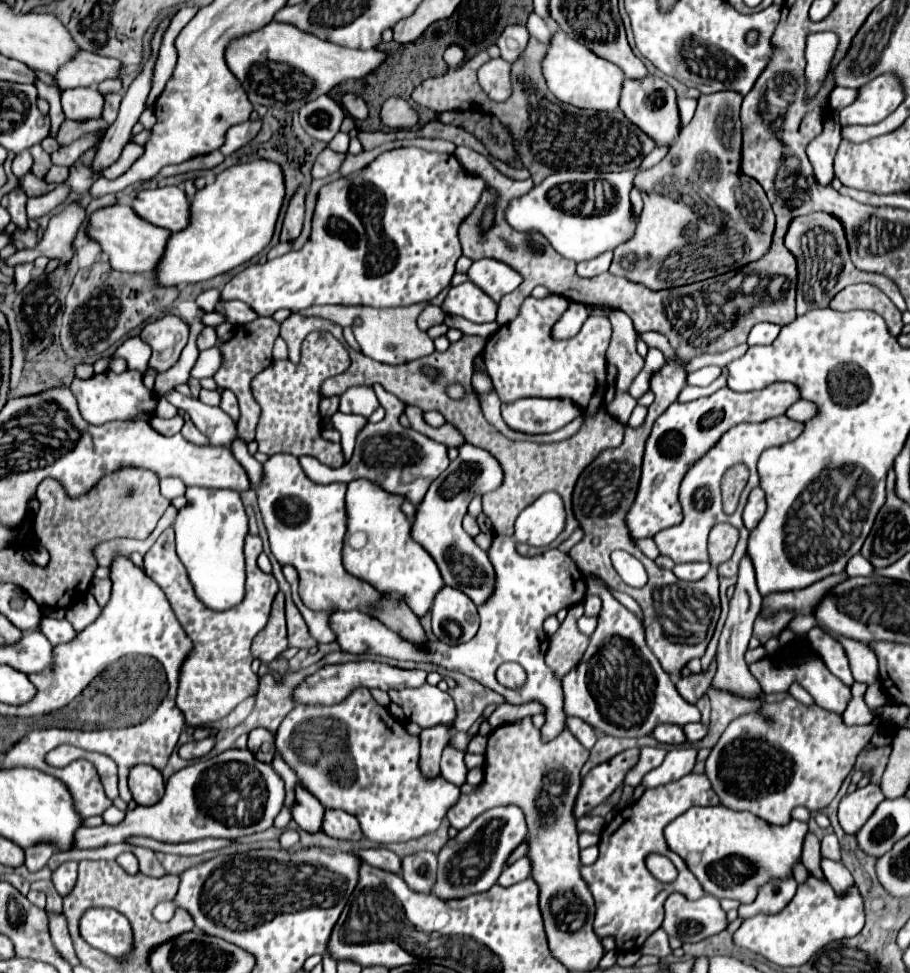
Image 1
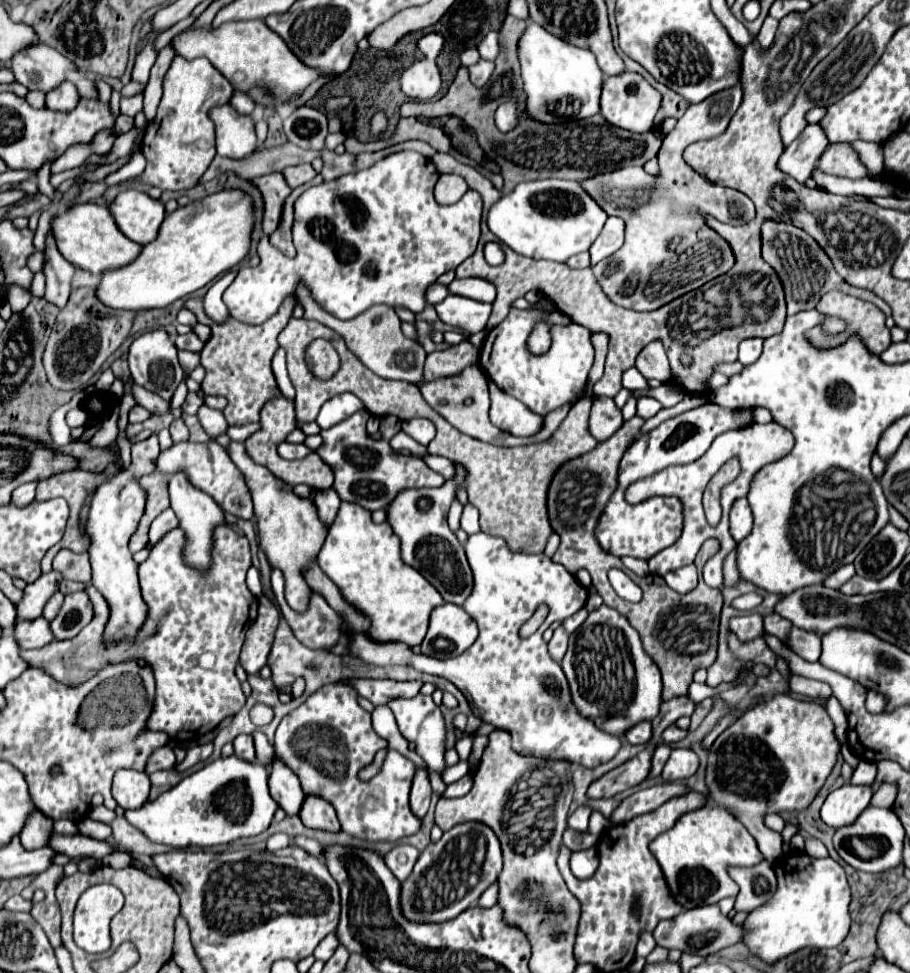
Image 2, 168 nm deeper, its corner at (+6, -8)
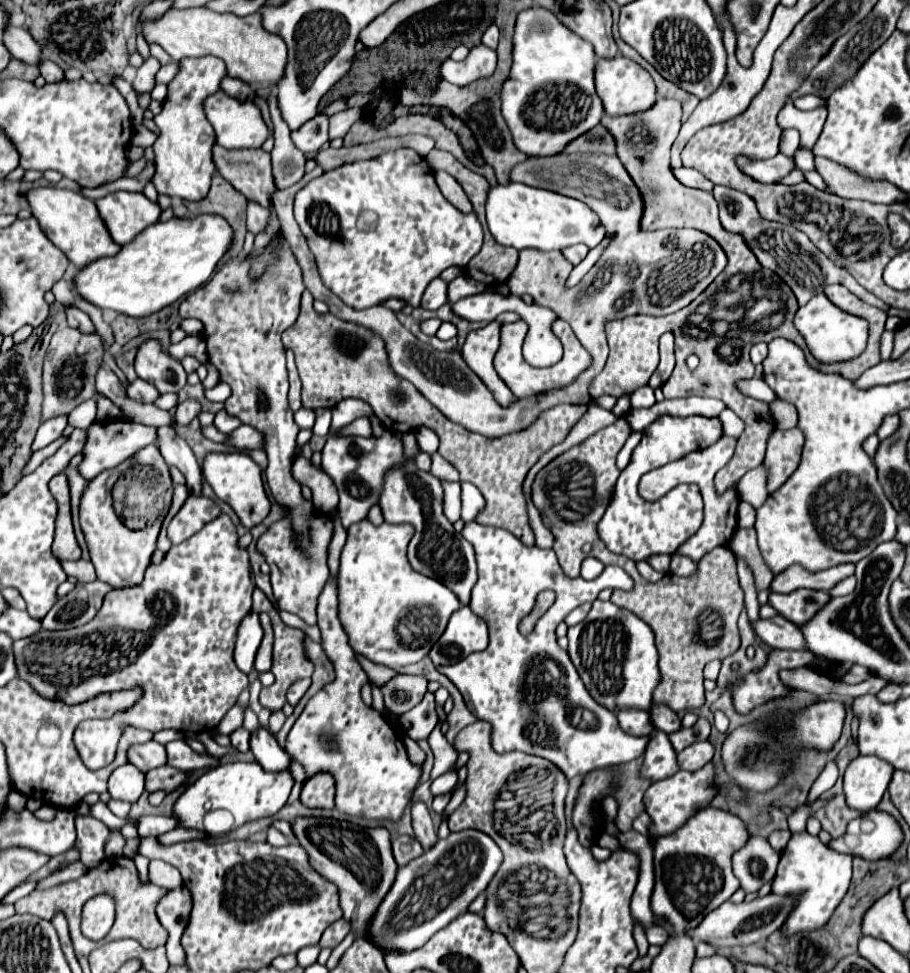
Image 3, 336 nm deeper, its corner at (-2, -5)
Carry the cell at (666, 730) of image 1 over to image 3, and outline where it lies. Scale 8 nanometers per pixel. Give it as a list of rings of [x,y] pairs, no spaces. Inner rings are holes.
[[[617,709],[617,721],[623,731],[629,735],[651,735],[653,727],[649,721],[649,713],[641,709]]]

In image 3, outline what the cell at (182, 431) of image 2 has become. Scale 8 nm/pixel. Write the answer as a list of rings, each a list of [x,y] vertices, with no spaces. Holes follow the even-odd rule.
[[[185,399],[177,405],[177,411],[175,411],[175,419],[179,425],[187,425],[191,423],[197,415],[201,413],[201,403],[197,399]]]

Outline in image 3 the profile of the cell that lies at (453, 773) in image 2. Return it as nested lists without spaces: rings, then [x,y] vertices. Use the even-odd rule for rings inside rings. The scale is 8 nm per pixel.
[[[455,771],[443,773],[441,777],[437,777],[437,779],[431,783],[431,793],[433,793],[433,797],[451,791],[451,787],[453,787],[455,783],[457,783],[457,773],[455,773]]]

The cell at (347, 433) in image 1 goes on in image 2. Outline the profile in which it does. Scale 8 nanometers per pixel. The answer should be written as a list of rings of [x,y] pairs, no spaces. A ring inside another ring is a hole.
[[[327,488],[327,490],[319,490],[313,494],[313,502],[319,510],[319,518],[325,522],[325,524],[331,524],[337,510],[339,510],[339,496],[335,494],[335,488]]]

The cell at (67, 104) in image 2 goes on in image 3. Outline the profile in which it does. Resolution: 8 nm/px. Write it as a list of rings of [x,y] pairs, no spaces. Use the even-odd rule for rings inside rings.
[[[41,59],[39,71],[41,71],[41,77],[45,77],[47,83],[55,83],[55,81],[63,79],[63,71],[53,61],[49,61],[49,59]]]

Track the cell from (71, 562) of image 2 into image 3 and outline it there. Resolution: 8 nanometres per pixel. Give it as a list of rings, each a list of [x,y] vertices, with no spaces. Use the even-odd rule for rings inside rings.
[[[79,559],[79,561],[63,561],[63,569],[67,569],[67,575],[77,577],[79,583],[97,579],[91,561],[83,561],[83,559]]]

